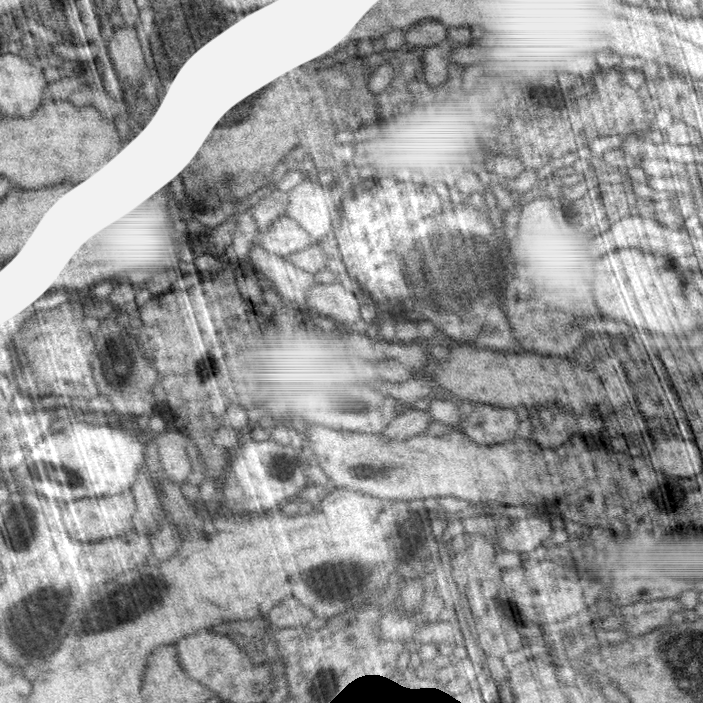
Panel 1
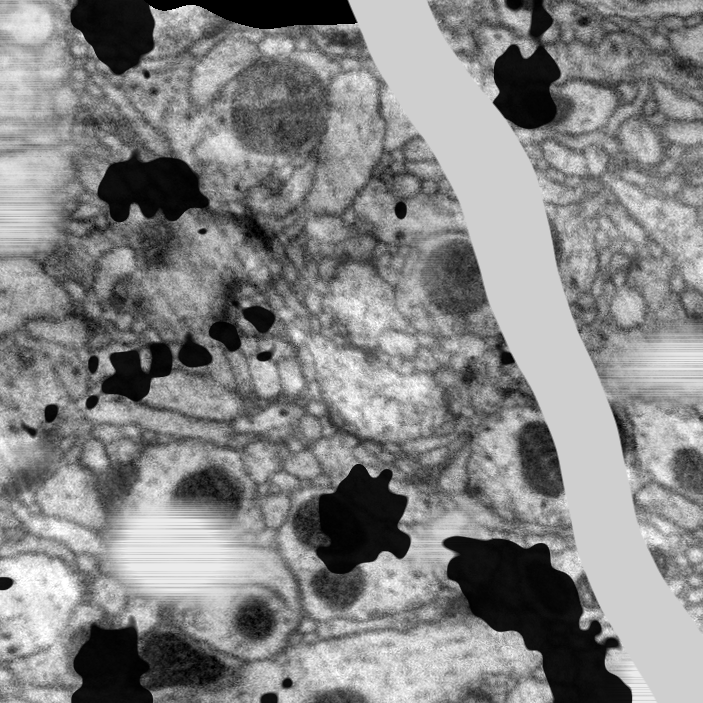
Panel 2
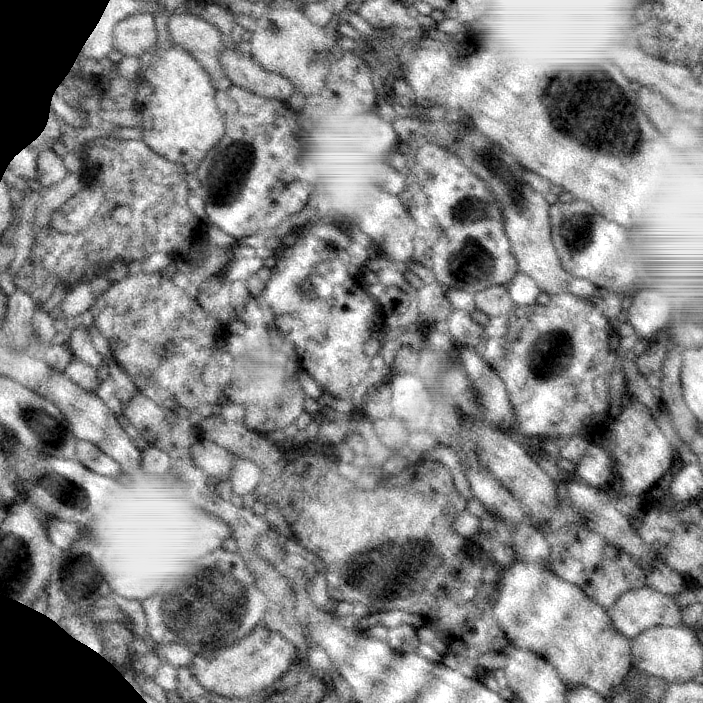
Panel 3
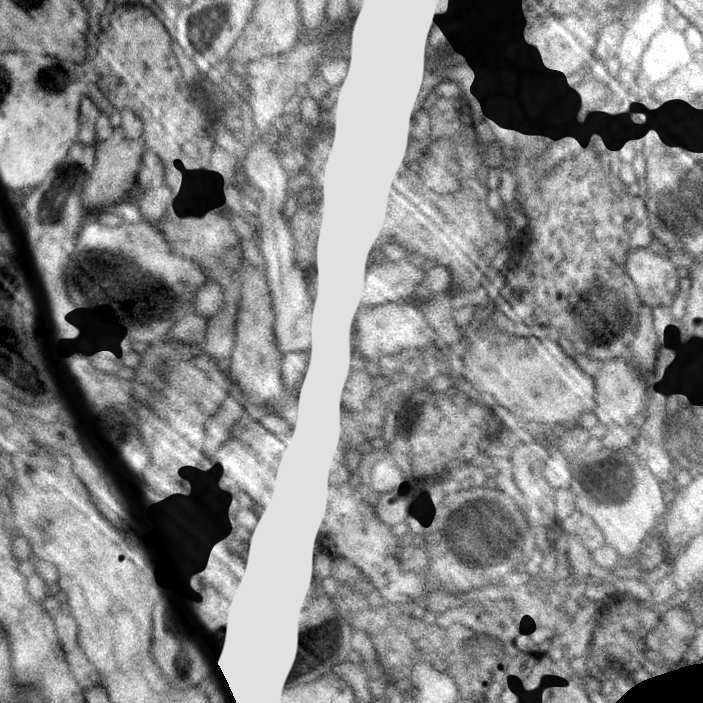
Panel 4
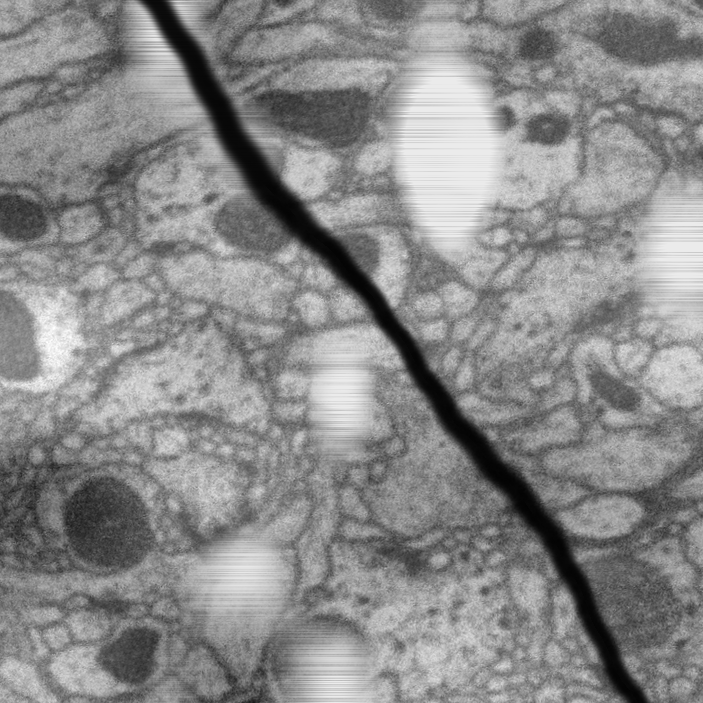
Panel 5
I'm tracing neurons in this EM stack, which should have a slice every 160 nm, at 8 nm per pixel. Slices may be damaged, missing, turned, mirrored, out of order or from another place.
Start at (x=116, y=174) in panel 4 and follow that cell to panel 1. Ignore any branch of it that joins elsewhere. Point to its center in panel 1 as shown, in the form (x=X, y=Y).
(x=50, y=353)

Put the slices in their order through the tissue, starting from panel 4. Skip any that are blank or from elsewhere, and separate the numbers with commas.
4, 5, 2, 3, 1

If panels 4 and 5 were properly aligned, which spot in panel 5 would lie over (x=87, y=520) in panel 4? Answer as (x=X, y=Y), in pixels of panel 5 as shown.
(x=125, y=123)

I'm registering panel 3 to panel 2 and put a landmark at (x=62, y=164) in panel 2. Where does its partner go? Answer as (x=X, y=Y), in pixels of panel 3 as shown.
(x=419, y=693)

